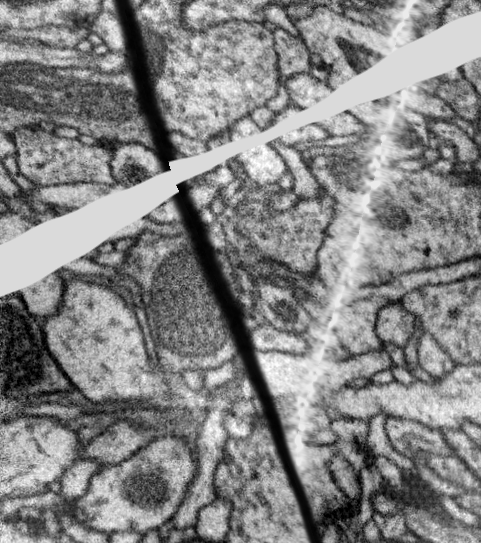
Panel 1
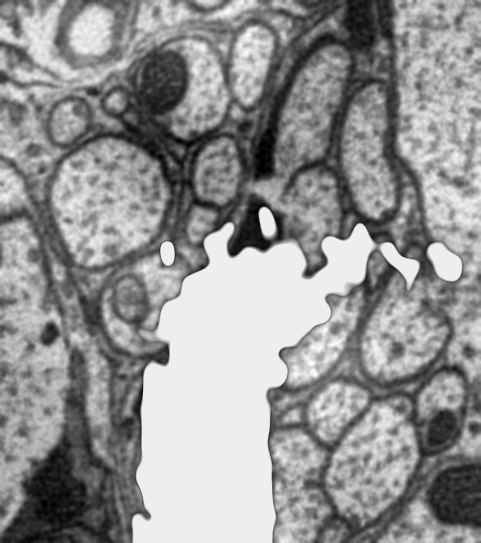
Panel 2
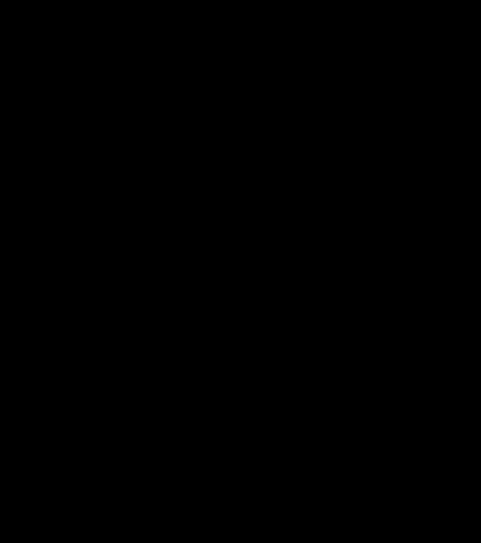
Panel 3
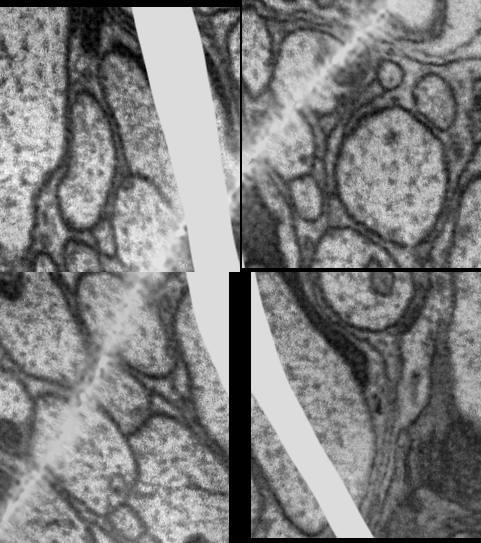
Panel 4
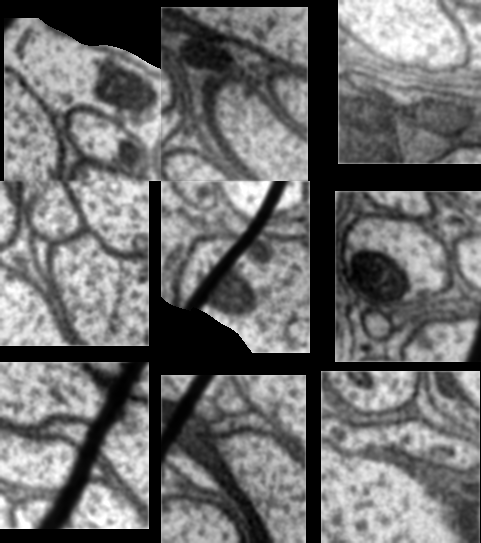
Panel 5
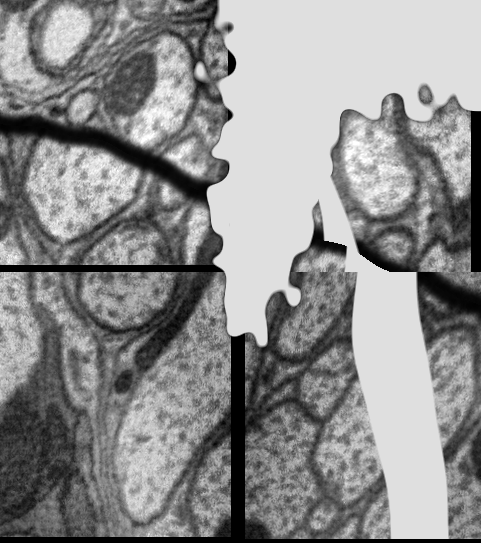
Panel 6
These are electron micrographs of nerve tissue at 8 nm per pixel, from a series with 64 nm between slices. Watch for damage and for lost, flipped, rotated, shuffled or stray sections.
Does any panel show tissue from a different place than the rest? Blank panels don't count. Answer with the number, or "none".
1

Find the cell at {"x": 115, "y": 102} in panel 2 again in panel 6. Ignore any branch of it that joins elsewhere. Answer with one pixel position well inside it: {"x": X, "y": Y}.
{"x": 80, "y": 110}

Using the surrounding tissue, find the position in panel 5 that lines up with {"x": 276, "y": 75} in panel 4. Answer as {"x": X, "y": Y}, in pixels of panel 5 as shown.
{"x": 409, "y": 225}

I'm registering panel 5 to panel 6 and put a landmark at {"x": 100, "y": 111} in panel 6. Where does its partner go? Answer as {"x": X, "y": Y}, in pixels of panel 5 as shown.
{"x": 385, "y": 307}

